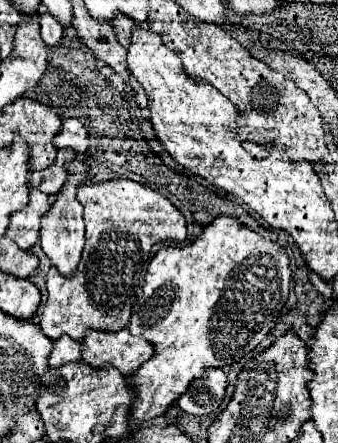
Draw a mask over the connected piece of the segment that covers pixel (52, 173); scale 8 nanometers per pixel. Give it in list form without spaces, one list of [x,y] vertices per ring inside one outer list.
[[[61,149],[57,153],[57,161],[53,165],[49,165],[43,171],[33,171],[29,175],[29,185],[37,187],[39,191],[47,193],[47,195],[55,195],[61,191],[65,179],[67,179],[67,167],[73,163],[75,159],[75,151],[73,149]]]

